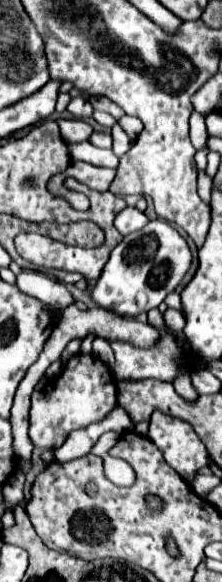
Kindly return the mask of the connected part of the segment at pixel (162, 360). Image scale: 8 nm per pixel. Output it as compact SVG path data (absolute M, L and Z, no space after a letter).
M157 329L159 333L159 341L149 347L149 349L141 349L133 343L127 341L109 341L111 349L115 351L115 365L113 365L113 375L116 380L135 380L134 377L157 377L163 381L175 381L179 375L179 365L187 367L189 365L189 355L183 353L183 349L179 347L179 339L167 331Z

